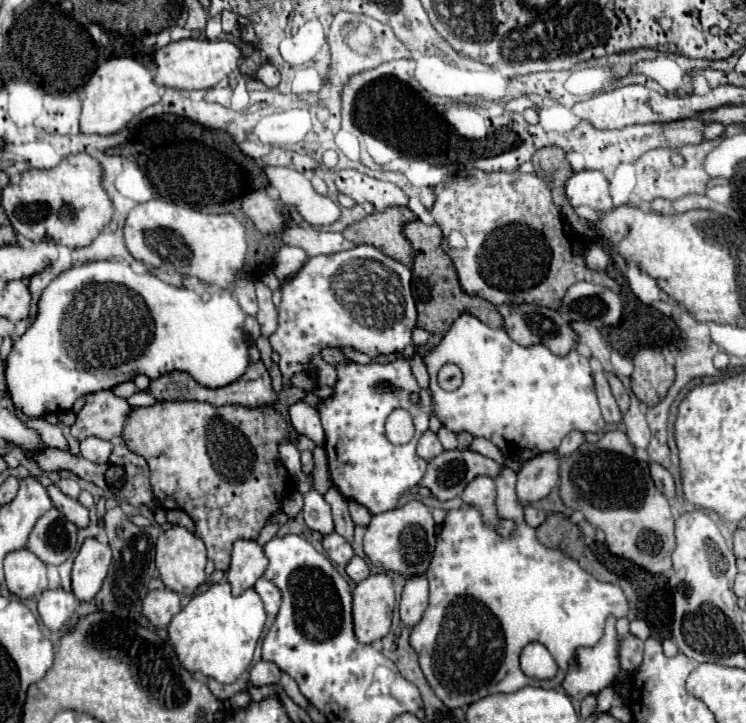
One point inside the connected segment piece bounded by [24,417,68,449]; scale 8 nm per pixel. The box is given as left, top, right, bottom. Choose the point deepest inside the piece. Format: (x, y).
(51, 434)

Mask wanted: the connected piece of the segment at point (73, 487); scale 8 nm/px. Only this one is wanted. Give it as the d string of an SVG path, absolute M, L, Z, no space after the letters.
M60 479L58 483L56 483L58 487L60 487L60 491L64 493L64 495L68 495L68 497L78 497L80 495L80 485L76 483L76 479Z

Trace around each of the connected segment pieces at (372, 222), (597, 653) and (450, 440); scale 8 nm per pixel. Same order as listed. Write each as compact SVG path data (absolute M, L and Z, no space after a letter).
M388 207L382 213L370 213L344 229L344 237L352 243L366 243L382 249L388 257L412 265L412 247L402 233L402 225L416 219L408 207Z
M608 617L604 639L590 647L580 649L578 663L572 665L564 679L564 691L582 701L590 693L598 693L604 685L613 685L620 671L618 657L618 633L614 617Z
M442 427L442 429L438 431L438 437L440 437L440 441L442 441L444 449L456 449L456 447L458 447L458 441L456 441L456 435L454 435L452 431L448 431L446 427Z

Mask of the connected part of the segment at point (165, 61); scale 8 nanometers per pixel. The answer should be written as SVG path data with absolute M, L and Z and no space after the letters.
M180 39L168 43L154 53L156 83L176 89L210 89L230 77L242 61L242 51L230 41L208 41L208 39Z

